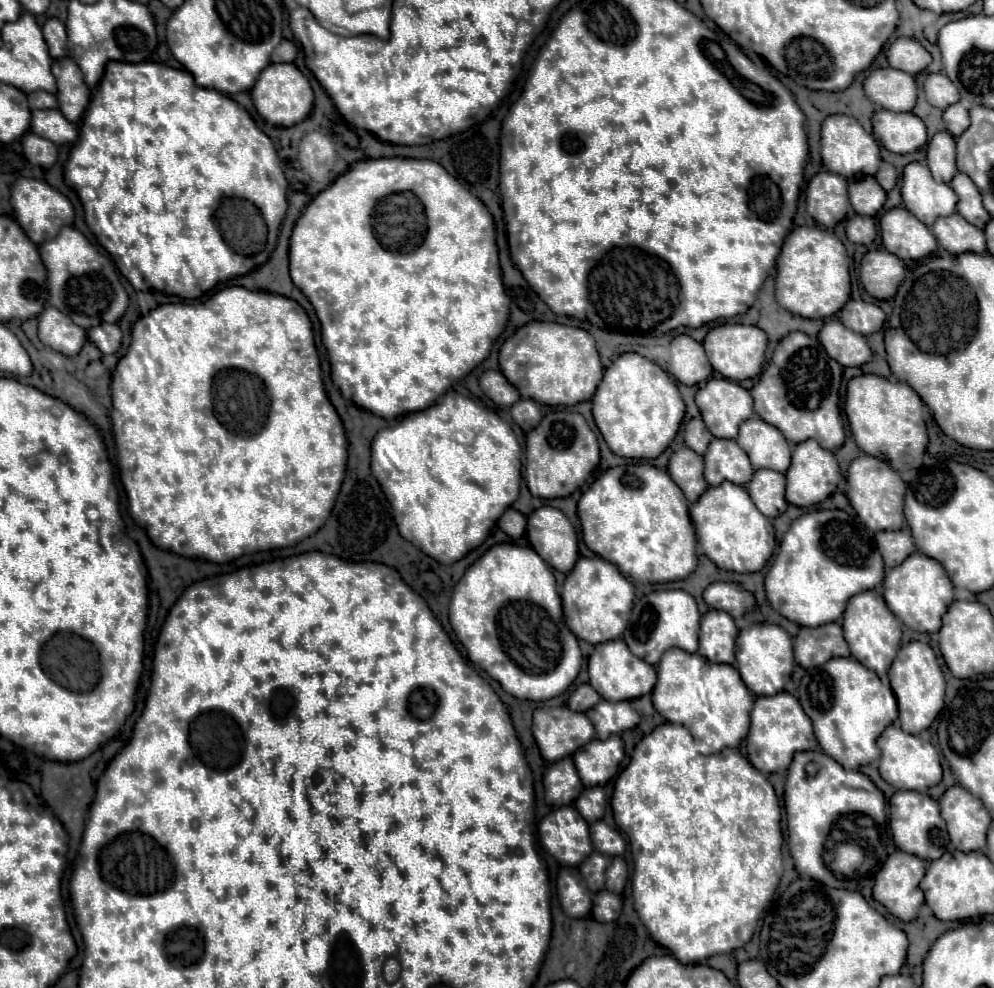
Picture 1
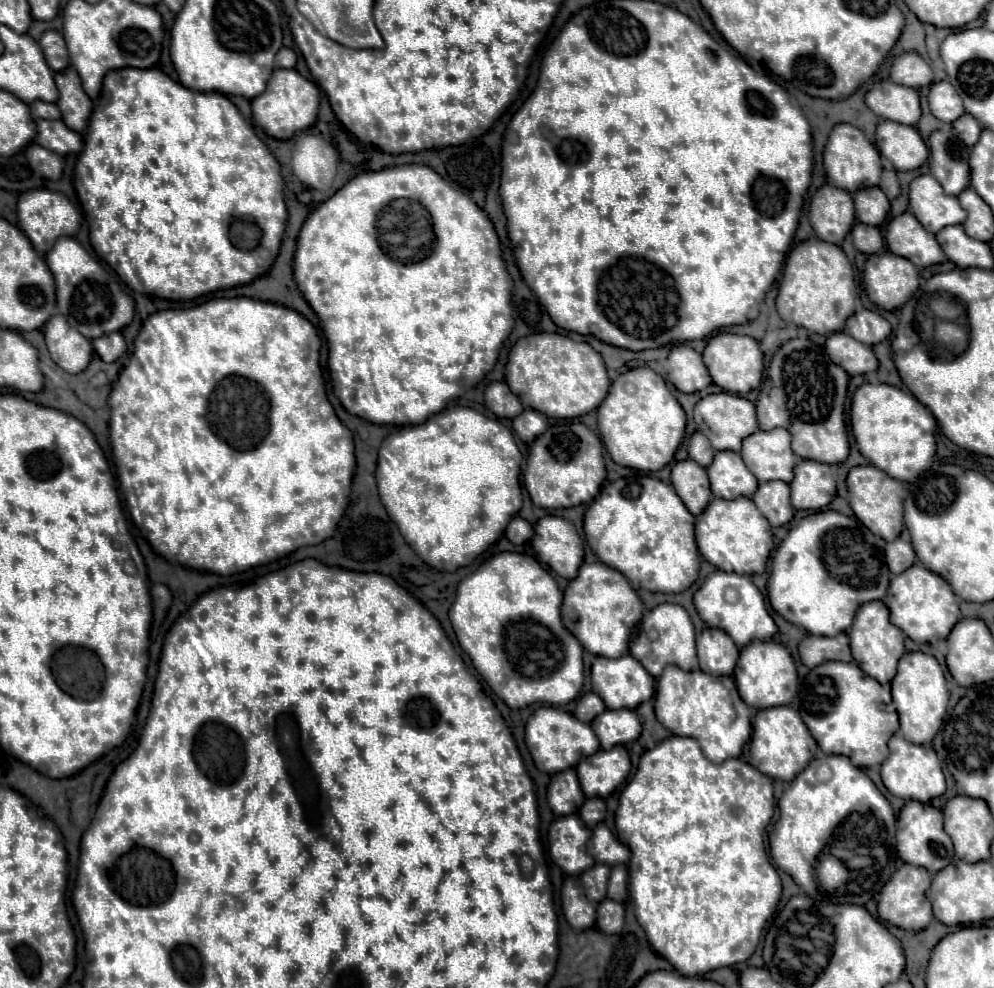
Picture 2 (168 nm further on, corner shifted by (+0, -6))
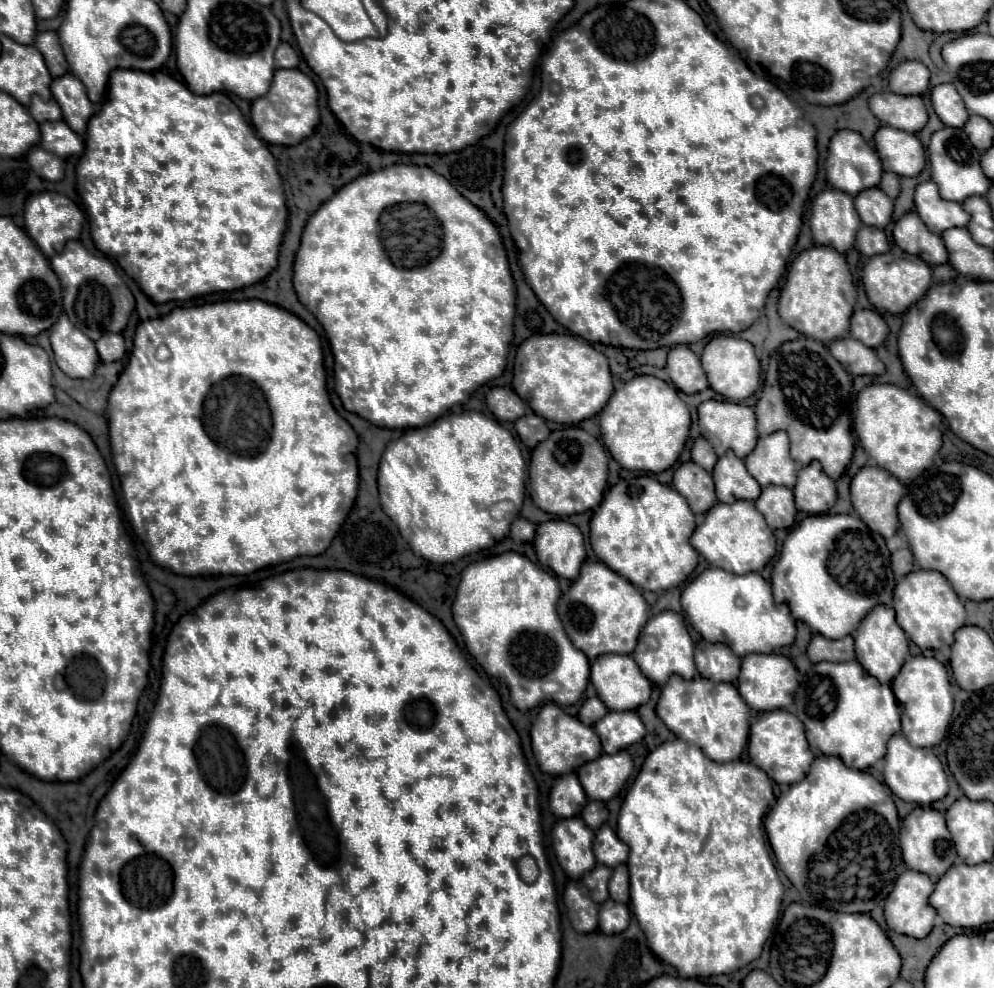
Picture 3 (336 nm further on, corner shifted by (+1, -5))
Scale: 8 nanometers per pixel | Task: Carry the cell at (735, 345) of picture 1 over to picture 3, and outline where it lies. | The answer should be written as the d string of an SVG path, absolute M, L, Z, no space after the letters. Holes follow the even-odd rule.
M733 335L713 337L703 349L701 365L705 369L711 389L729 401L747 399L749 395L755 393L755 389L759 387L759 381L761 381L761 367L759 367L759 359L755 357L753 345L749 341L743 341Z

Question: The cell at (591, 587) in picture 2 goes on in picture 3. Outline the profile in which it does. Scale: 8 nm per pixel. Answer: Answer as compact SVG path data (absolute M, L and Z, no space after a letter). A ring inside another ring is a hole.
M601 561L585 563L581 567L579 577L559 599L557 613L573 645L577 645L577 649L581 649L589 659L595 659L603 653L631 655L649 617L647 603L639 589Z

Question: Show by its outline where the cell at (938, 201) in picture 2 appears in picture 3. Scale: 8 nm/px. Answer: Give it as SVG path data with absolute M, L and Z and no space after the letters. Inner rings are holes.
M933 181L919 183L915 189L915 211L925 221L927 229L933 233L943 233L951 227L965 227L969 215L955 201L945 201L937 193L937 185Z

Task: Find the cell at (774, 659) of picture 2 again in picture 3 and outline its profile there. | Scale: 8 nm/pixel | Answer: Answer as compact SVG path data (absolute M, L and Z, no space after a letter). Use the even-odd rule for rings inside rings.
M751 653L745 655L741 661L741 673L737 679L737 689L743 701L755 711L769 711L769 709L783 709L793 703L793 693L797 691L797 669L791 661L783 655L775 653Z

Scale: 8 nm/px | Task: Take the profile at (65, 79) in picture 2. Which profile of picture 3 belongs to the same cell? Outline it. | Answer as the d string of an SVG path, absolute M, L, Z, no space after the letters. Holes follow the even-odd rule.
M65 73L57 79L53 79L51 95L59 103L65 123L75 133L83 135L87 129L87 121L93 115L93 103L89 101L81 81L77 81L77 77L73 77L73 73Z

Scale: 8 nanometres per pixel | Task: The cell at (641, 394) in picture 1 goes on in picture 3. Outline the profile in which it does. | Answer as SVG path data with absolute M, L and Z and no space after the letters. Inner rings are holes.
M637 375L631 381L625 381L615 389L599 415L603 443L613 459L629 471L661 473L669 469L687 441L689 425L689 409L679 399L677 389L653 375Z

